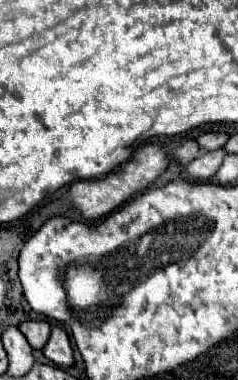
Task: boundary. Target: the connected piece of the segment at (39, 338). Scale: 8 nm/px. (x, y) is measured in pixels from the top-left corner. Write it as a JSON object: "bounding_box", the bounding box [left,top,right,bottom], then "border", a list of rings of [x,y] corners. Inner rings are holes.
{"bounding_box":[18,320,50,350],"border":[[[26,320],[18,324],[18,330],[26,336],[28,344],[34,350],[42,350],[50,338],[50,324],[44,320]]]}

